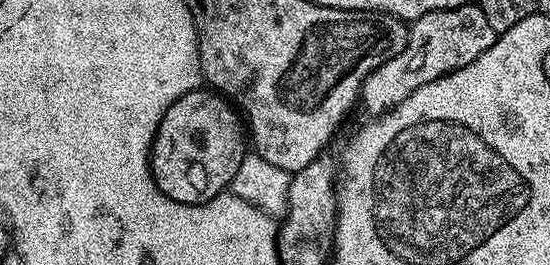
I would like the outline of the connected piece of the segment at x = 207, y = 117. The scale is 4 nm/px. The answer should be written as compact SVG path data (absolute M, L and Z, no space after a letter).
M203 90L190 91L173 101L153 132L151 175L161 193L173 201L204 203L224 194L249 151L240 112L214 90Z

